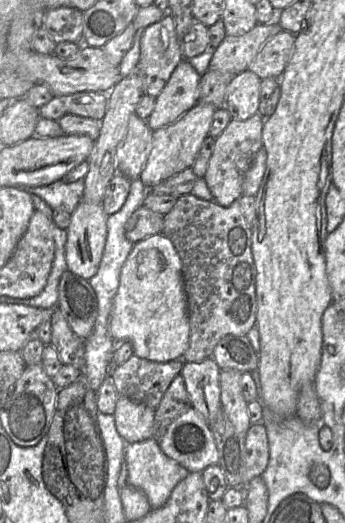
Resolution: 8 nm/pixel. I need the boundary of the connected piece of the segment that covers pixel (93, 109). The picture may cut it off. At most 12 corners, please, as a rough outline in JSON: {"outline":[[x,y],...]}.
{"outline":[[108,92],[54,96],[38,110],[57,121],[77,115],[101,121]]}

